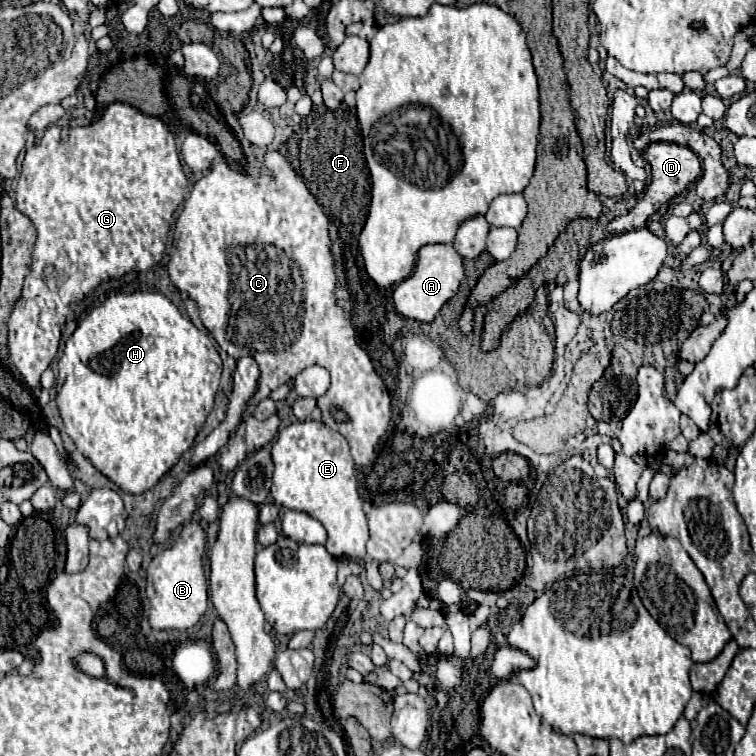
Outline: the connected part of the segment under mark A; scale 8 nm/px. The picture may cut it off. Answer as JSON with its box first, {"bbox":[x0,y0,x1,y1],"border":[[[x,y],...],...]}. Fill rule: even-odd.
{"bbox":[393,245,465,323],"border":[[[425,245],[417,253],[417,265],[413,275],[409,275],[393,289],[395,307],[403,317],[409,317],[421,323],[431,323],[439,313],[439,309],[457,293],[463,277],[465,277],[463,259],[461,255],[457,255],[453,245]]]}

